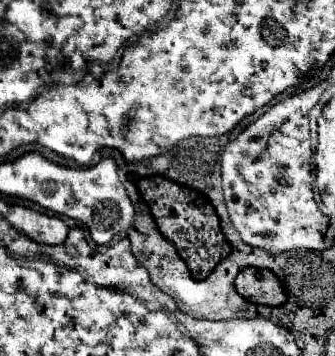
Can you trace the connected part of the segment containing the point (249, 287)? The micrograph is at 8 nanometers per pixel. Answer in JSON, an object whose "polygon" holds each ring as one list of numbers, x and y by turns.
{"polygon":[[247,267,235,279,237,293,255,305,283,305,285,291,279,279,269,269]]}

